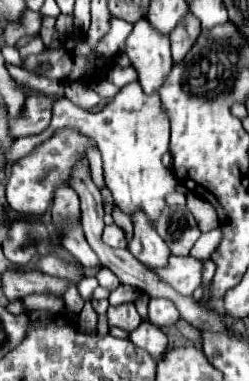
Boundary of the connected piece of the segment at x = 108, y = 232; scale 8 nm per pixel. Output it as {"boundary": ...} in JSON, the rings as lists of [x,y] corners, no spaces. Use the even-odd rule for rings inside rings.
{"boundary":[[[115,223],[113,225],[107,225],[105,231],[103,231],[103,241],[111,247],[125,247],[127,245],[127,235],[121,227],[117,227]]]}

